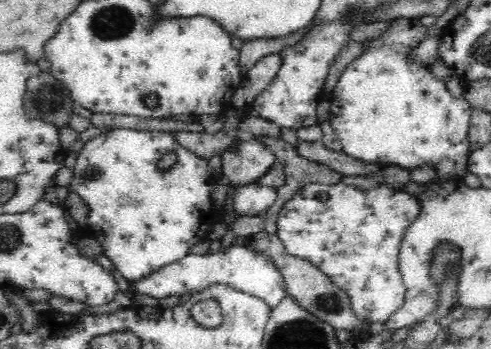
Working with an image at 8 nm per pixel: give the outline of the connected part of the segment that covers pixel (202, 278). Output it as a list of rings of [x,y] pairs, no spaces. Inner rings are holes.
[[[237,237],[230,244],[228,250],[218,250],[214,253],[188,253],[184,258],[156,269],[148,276],[136,281],[137,293],[152,296],[152,298],[166,298],[166,296],[184,296],[184,294],[198,294],[214,284],[225,284],[248,294],[275,310],[286,296],[286,287],[282,272],[274,265],[274,261],[263,252],[254,249],[250,239]]]

